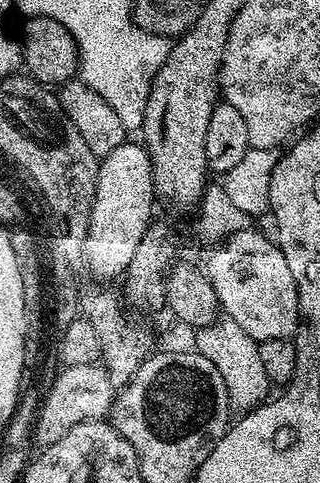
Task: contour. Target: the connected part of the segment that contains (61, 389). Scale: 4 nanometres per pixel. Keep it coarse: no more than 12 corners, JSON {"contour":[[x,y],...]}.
{"contour":[[103,364],[61,368],[43,394],[37,446],[112,411]]}

